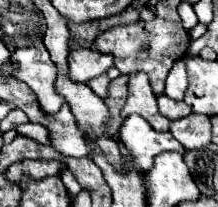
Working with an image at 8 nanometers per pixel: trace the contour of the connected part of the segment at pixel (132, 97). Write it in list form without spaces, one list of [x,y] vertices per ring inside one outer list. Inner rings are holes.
[[[137,72],[137,74],[131,74],[129,76],[129,82],[127,82],[127,102],[121,110],[121,116],[127,118],[131,114],[139,114],[143,116],[157,132],[167,132],[169,130],[169,120],[163,118],[159,114],[159,108],[157,108],[157,98],[149,86],[149,80],[143,72]]]

